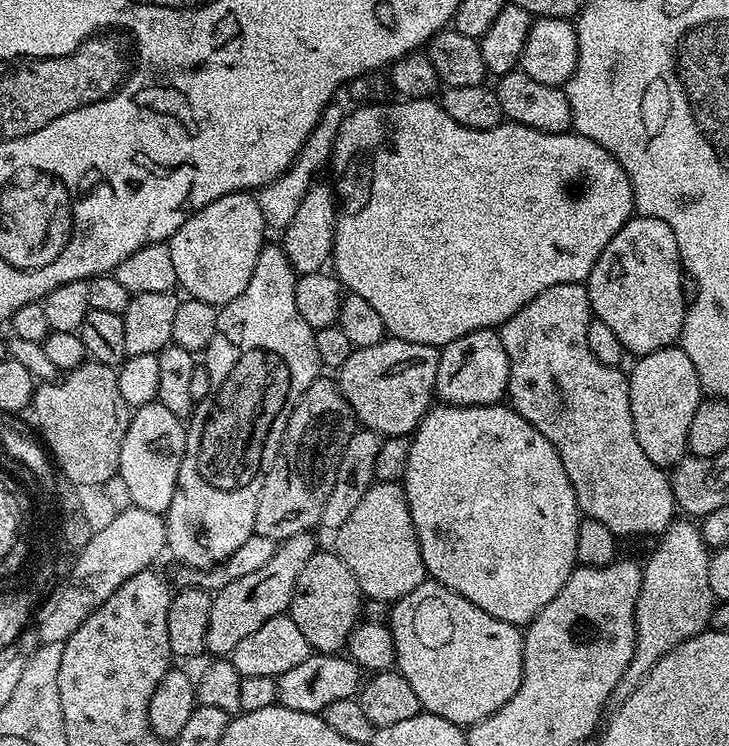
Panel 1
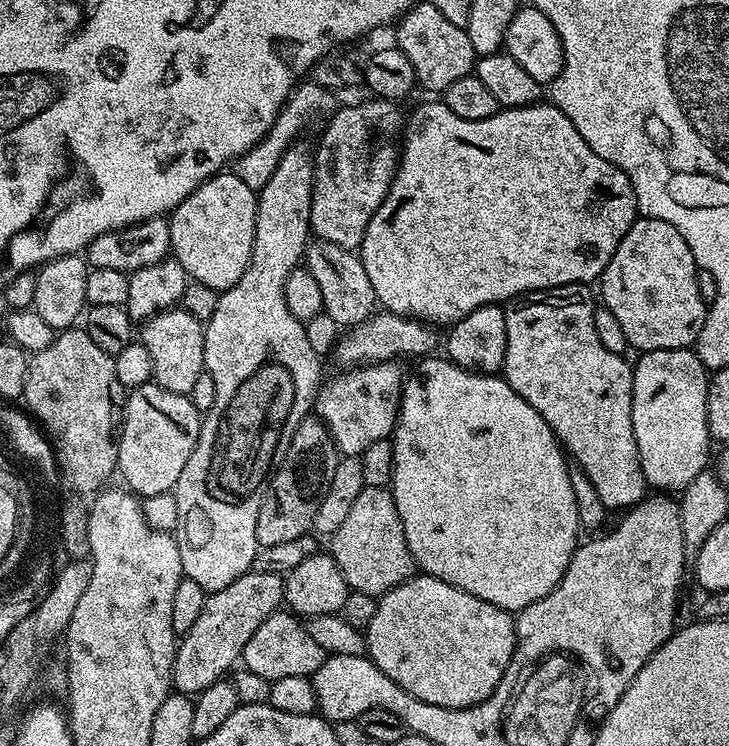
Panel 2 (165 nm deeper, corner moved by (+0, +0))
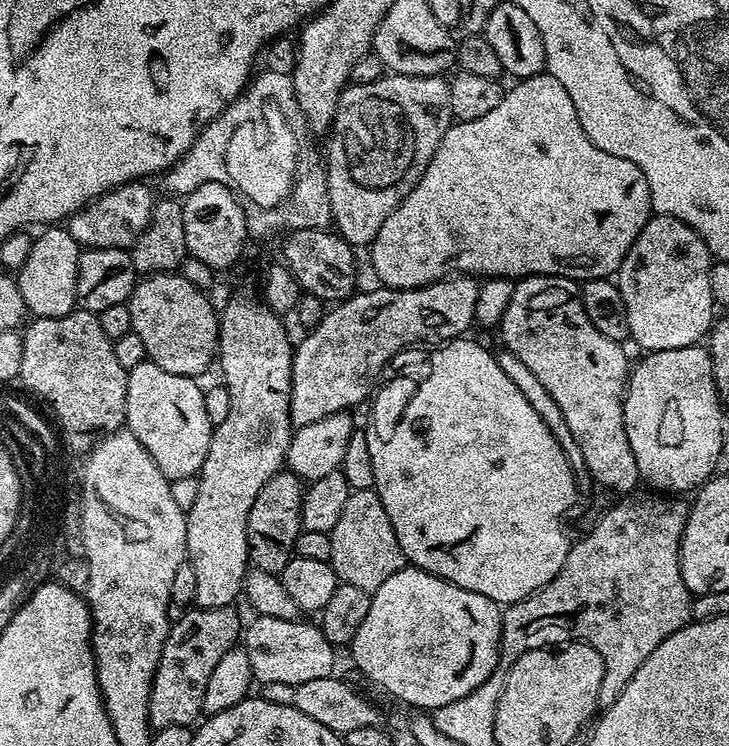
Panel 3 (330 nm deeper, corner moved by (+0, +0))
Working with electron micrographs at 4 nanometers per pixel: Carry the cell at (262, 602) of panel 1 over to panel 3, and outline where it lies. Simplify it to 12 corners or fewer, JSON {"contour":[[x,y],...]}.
{"contour":[[232,606],[169,627],[152,679],[153,729],[201,719],[206,682],[237,647]]}

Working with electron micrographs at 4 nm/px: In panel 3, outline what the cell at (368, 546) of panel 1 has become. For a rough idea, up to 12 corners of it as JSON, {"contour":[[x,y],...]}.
{"contour":[[375,488],[349,491],[330,533],[340,584],[369,594],[405,568]]}

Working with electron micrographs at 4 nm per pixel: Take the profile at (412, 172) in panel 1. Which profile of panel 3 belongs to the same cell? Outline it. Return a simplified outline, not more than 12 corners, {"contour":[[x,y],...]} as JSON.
{"contour":[[566,86],[453,123],[372,239],[386,288],[615,277],[653,215]]}

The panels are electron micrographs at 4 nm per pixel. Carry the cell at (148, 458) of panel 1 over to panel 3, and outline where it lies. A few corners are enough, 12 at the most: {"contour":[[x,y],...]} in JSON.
{"contour":[[146,359],[126,428],[169,481],[196,476],[213,424],[204,388]]}

